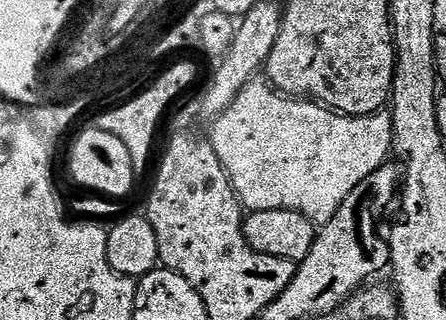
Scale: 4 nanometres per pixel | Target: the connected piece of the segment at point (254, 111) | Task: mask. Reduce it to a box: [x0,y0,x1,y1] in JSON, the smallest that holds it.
[209,93,395,225]

